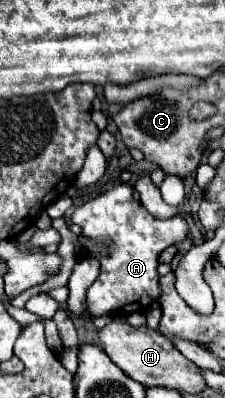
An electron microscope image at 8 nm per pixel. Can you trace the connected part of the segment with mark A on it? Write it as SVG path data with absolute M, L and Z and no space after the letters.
M115 185L101 197L89 199L71 215L71 223L81 227L83 237L89 237L107 249L107 255L101 251L85 251L101 265L99 277L87 291L87 303L93 317L107 313L129 315L135 311L145 311L151 303L159 301L161 287L157 259L169 245L181 243L189 235L187 221L181 215L171 219L153 217L143 205L133 199L133 187L129 185Z

